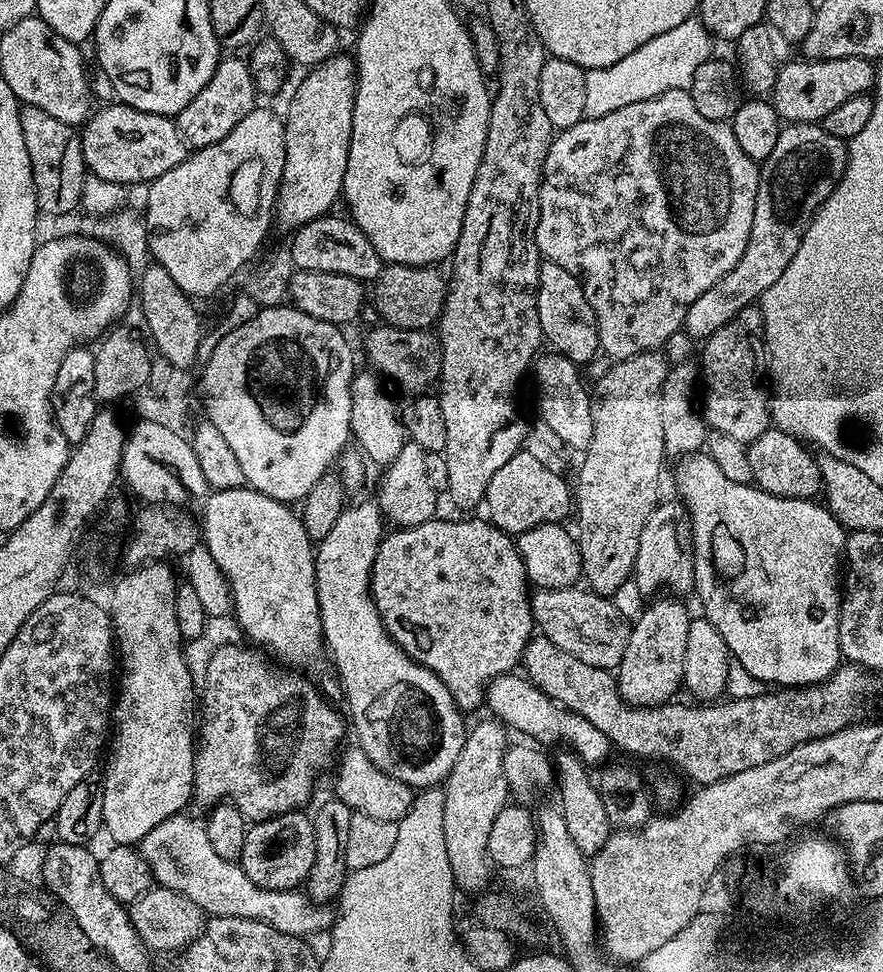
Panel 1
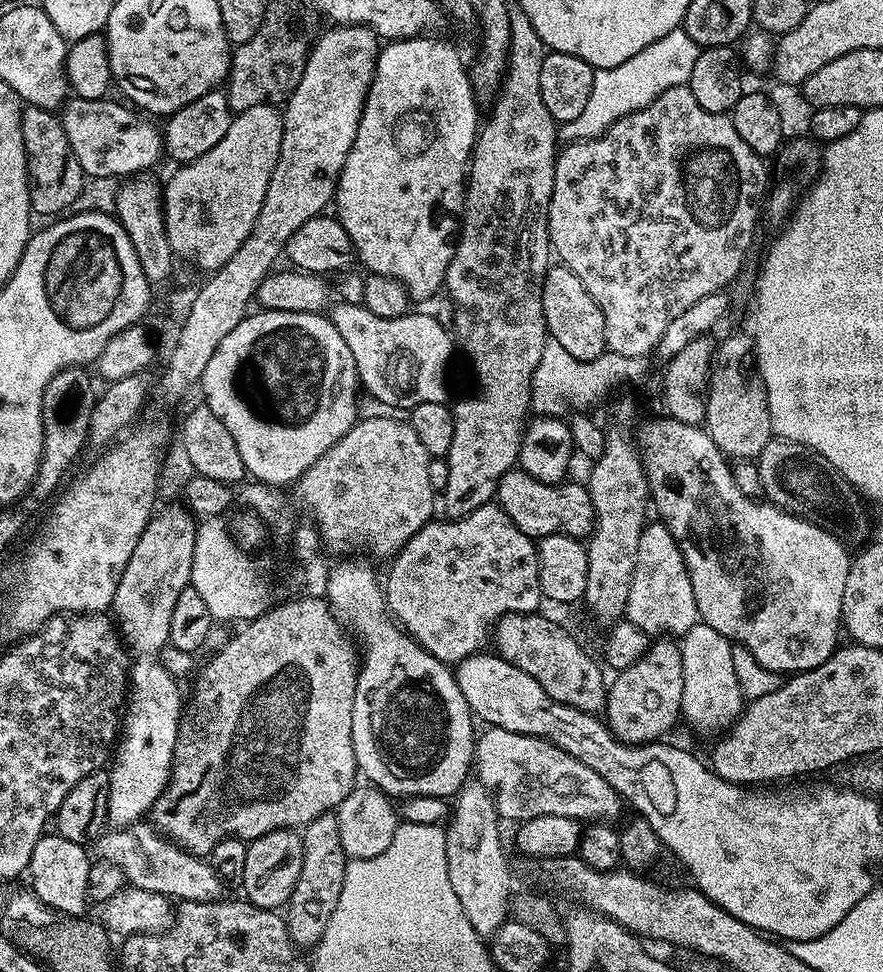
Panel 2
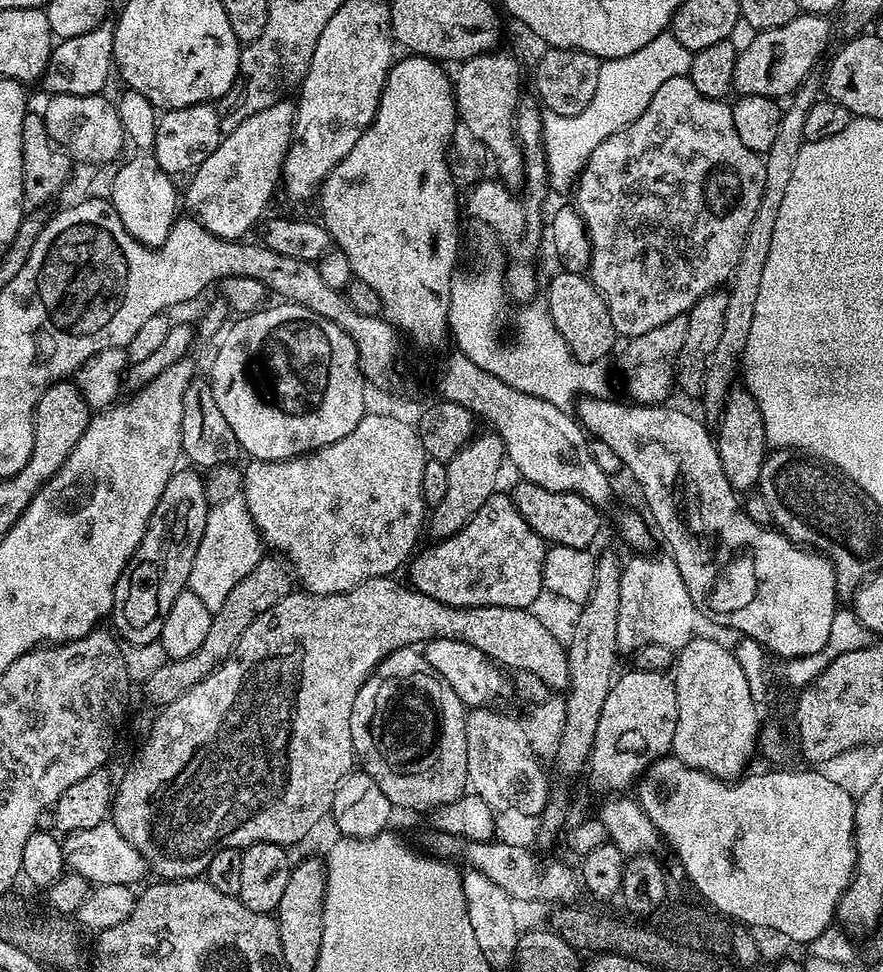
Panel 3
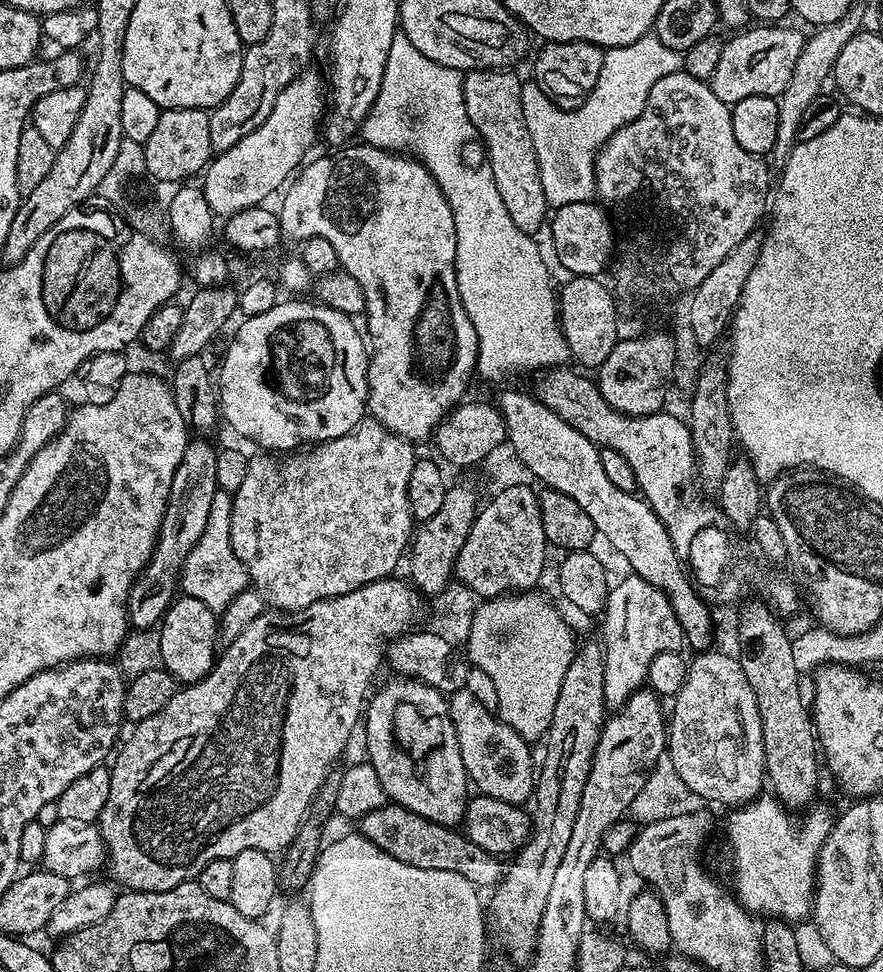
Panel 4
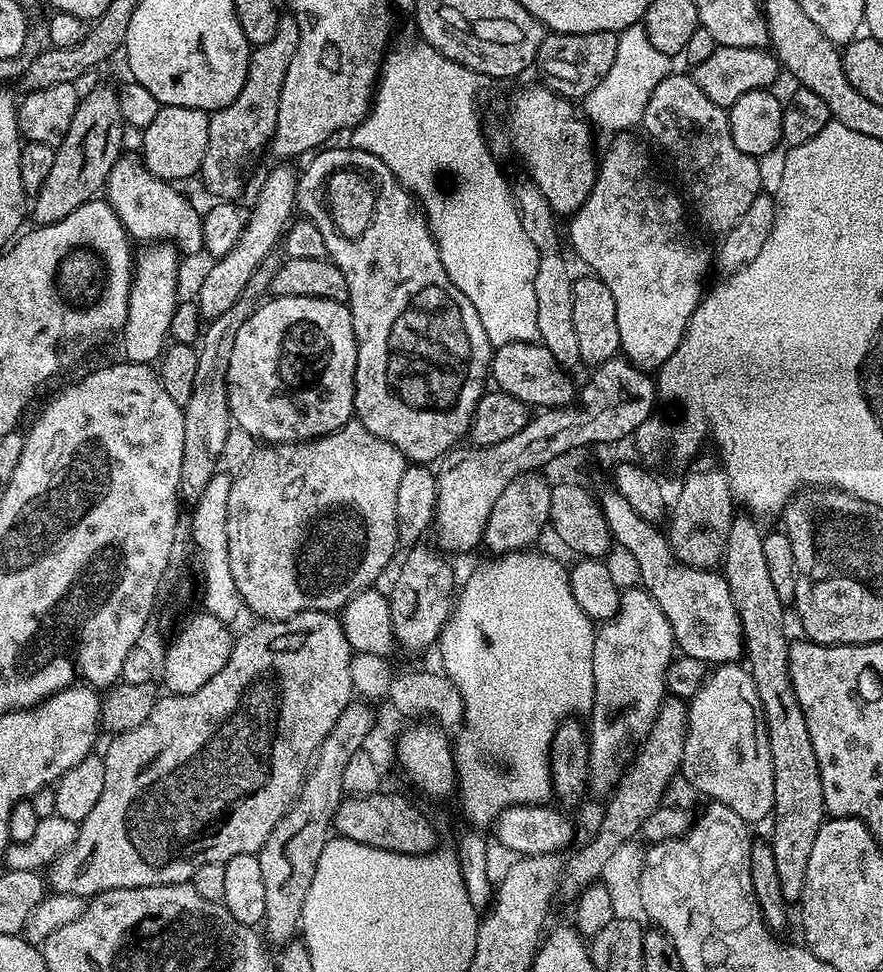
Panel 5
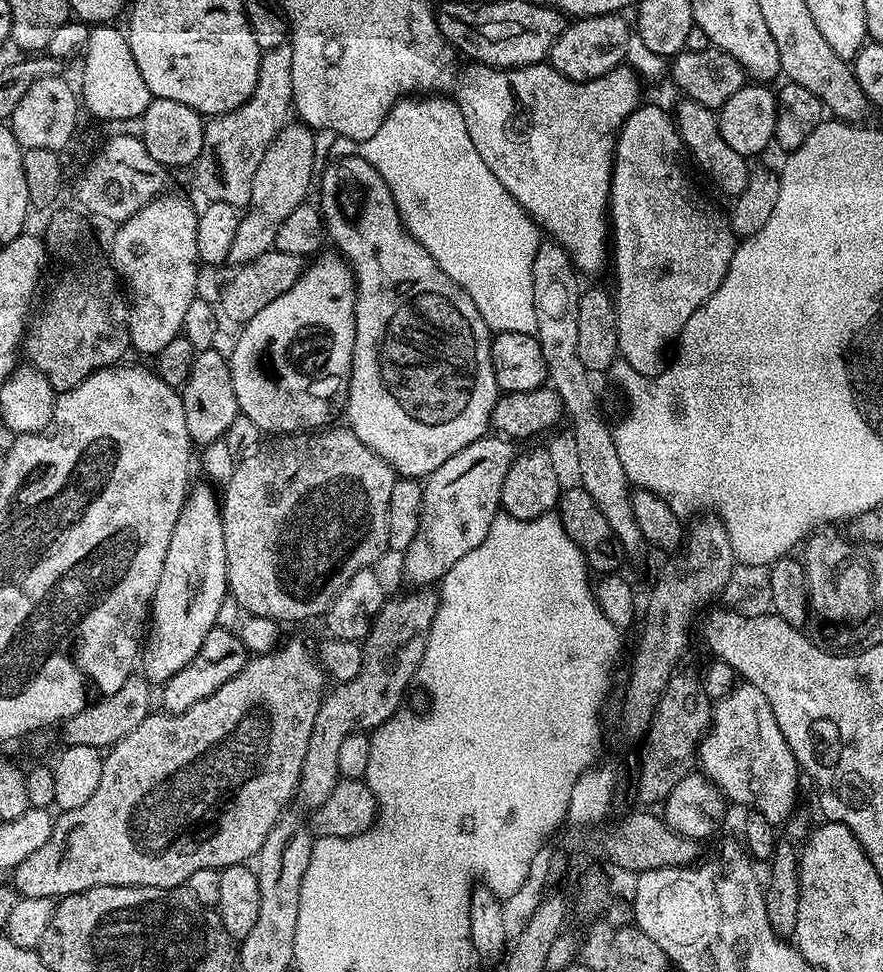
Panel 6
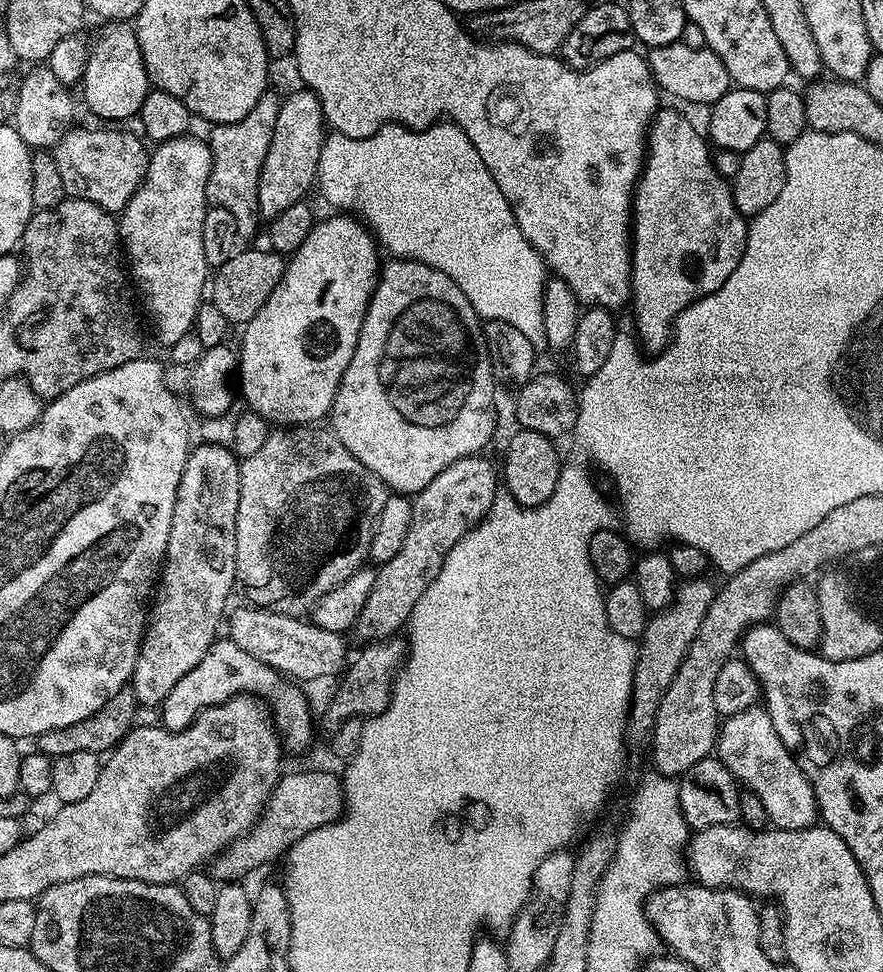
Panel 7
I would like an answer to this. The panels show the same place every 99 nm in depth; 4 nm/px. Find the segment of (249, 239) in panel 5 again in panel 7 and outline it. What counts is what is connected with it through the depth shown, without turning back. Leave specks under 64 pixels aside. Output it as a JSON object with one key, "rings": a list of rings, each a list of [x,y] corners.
{"rings":[[[299,90],[281,99],[278,110],[278,122],[274,122],[274,130],[270,138],[270,150],[266,150],[266,158],[262,162],[262,174],[258,178],[258,210],[260,219],[271,220],[282,210],[301,203],[308,191],[313,191],[318,174],[318,158],[322,154],[326,121],[324,111],[313,92]]]}

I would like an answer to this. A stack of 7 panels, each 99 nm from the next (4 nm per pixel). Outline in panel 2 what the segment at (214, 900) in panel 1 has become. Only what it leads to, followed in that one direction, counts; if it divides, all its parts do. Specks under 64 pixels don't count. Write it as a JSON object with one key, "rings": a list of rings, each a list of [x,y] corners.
{"rings":[[[151,823],[108,830],[99,837],[99,859],[109,860],[122,870],[125,881],[133,888],[150,890],[176,902],[193,900],[207,902],[221,899],[222,885],[207,859],[190,854],[172,843],[167,836],[156,831]]]}

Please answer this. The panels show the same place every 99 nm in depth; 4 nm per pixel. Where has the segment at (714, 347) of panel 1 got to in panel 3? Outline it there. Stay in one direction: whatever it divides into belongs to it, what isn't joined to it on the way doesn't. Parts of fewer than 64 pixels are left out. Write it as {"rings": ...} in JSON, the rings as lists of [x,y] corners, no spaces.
{"rings":[[[733,387],[726,398],[724,409],[719,414],[718,423],[720,425],[714,428],[714,439],[722,470],[726,474],[726,482],[730,482],[737,494],[751,493],[760,483],[764,457],[770,445],[764,437],[764,419],[760,407],[756,405],[755,398],[748,393],[747,388]]]}

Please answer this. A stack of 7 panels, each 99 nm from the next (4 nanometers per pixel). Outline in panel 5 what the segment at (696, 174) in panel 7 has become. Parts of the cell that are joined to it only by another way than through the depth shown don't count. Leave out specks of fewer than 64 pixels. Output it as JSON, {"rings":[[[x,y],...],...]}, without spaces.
{"rings":[[[618,132],[609,139],[612,141],[602,152],[588,200],[582,202],[579,210],[573,212],[567,221],[566,240],[572,243],[577,258],[592,267],[589,268],[591,275],[606,282],[610,289],[614,310],[618,314],[620,352],[637,368],[659,370],[670,354],[678,350],[694,310],[706,295],[704,279],[708,276],[708,267],[713,267],[714,256],[698,241],[692,240],[684,221],[683,202],[662,181],[655,180],[648,173],[649,145],[639,135],[632,135],[636,134]]]}

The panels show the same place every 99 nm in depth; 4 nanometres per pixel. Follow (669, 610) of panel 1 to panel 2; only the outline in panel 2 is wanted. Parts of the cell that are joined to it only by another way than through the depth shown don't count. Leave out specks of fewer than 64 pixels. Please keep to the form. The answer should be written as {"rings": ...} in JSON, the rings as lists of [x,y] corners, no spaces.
{"rings":[[[672,638],[651,641],[642,658],[634,666],[619,669],[616,681],[608,684],[606,723],[608,729],[624,744],[660,742],[681,719],[682,654],[679,643]]]}

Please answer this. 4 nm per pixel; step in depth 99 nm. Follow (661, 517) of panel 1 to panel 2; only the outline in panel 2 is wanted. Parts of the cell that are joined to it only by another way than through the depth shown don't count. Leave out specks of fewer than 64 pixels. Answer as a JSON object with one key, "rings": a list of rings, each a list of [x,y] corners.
{"rings":[[[645,523],[642,538],[638,538],[638,562],[634,566],[634,582],[630,582],[626,619],[652,638],[661,634],[682,638],[700,620],[700,611],[694,602],[694,586],[690,586],[690,574],[680,553],[680,543],[662,523]]]}

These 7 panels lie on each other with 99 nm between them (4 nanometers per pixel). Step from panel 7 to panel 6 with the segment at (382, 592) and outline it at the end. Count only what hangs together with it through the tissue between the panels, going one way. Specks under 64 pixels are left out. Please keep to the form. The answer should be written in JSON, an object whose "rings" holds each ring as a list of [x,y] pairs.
{"rings":[[[489,434],[478,442],[470,442],[466,450],[458,450],[454,458],[446,458],[438,470],[427,476],[423,481],[418,534],[414,534],[414,542],[402,553],[404,576],[412,583],[409,585],[432,586],[443,580],[458,558],[466,558],[490,534],[490,522],[501,511],[502,482],[506,482],[506,474],[517,455],[513,441]]]}

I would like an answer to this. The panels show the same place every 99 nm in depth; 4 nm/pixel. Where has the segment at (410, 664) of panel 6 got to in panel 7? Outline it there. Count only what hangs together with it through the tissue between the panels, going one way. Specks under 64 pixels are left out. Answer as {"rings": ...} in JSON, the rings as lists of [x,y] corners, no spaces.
{"rings":[[[389,638],[386,640],[373,640],[363,645],[360,653],[351,657],[350,663],[345,667],[339,677],[340,685],[324,712],[324,720],[329,729],[335,730],[338,725],[353,718],[367,718],[382,714],[392,697],[392,683],[406,660],[406,644],[403,639]]]}

